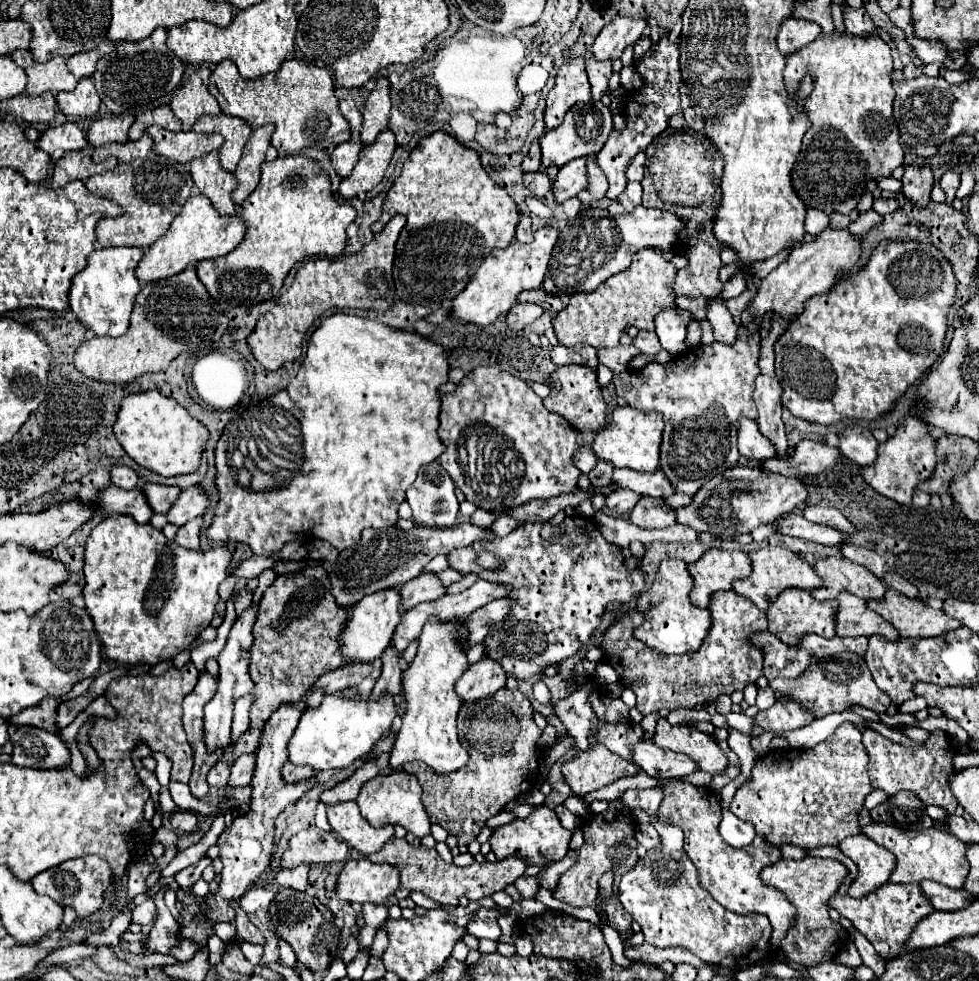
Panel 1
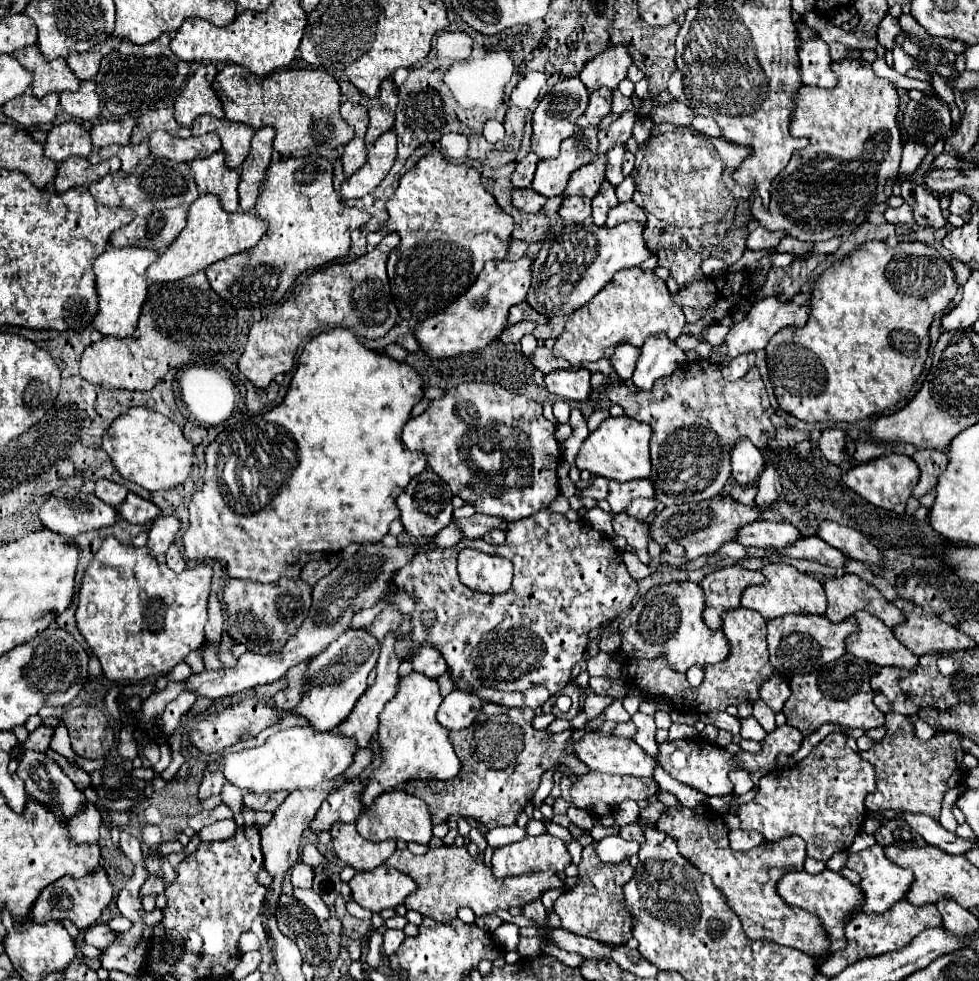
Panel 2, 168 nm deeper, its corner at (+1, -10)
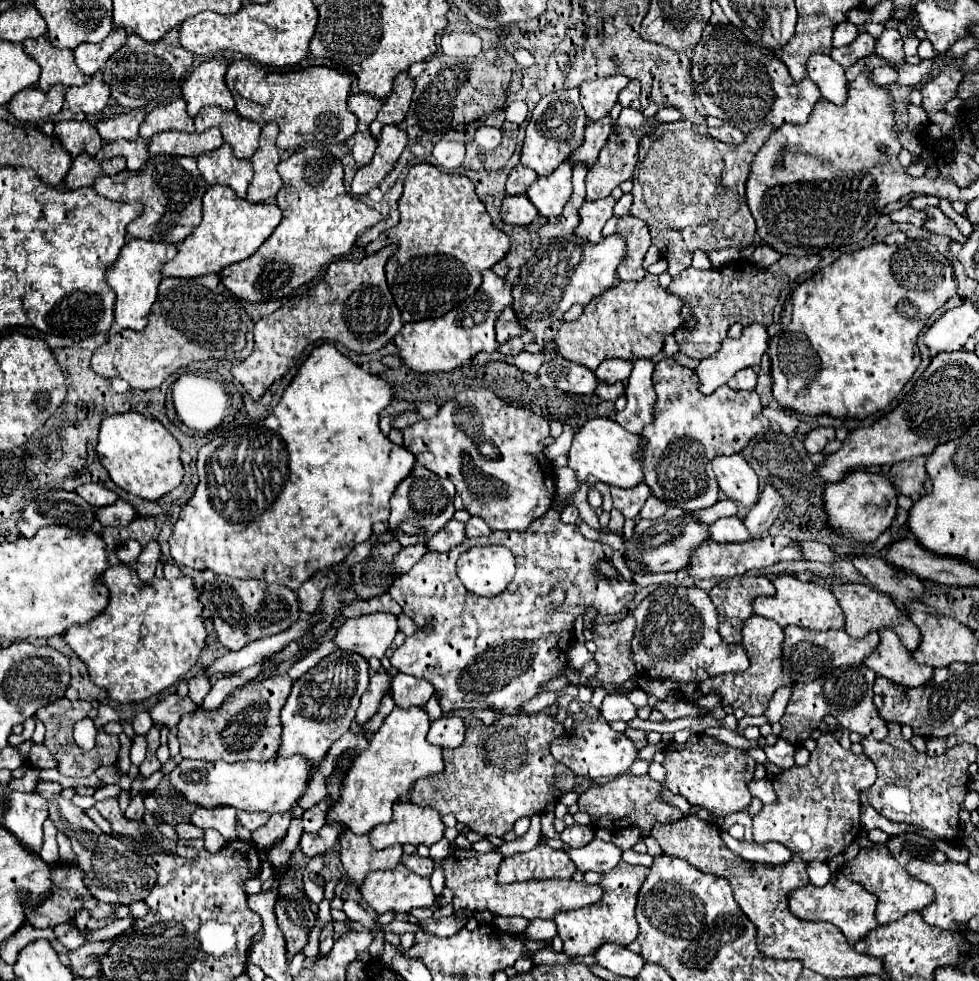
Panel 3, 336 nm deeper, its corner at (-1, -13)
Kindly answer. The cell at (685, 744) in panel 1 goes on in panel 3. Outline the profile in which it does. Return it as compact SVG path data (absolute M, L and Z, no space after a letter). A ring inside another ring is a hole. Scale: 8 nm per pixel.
M693 734L685 744L667 744L665 748L665 760L663 760L663 768L665 768L665 784L673 794L683 796L691 806L699 806L705 808L709 814L713 816L729 816L733 812L741 812L747 810L751 804L751 794L749 794L749 780L753 778L755 772L755 760L751 756L747 756L747 750L739 750L733 746L723 744L717 738L711 738L707 734Z

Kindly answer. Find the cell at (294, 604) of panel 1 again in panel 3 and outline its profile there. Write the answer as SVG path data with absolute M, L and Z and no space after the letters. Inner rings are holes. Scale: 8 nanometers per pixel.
M217 576L215 582L207 582L199 592L199 602L211 612L217 640L227 650L241 650L253 640L283 632L289 624L299 620L299 602L293 590L279 584L263 584L259 580L235 580L229 576Z

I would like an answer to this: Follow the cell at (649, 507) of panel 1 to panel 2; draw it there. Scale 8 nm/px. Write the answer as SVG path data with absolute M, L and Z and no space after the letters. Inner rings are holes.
M619 513L613 517L613 529L615 529L615 535L623 535L627 539L627 543L635 549L637 557L645 565L651 561L647 553L647 543L651 541L651 529L647 521L637 521L627 513Z

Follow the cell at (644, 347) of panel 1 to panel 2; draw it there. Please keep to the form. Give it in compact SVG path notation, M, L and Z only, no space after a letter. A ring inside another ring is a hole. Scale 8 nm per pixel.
M621 343L617 345L613 357L611 357L611 363L615 367L615 371L619 373L619 377L625 381L633 375L635 371L635 363L637 363L637 357L641 355L641 349L629 345L629 343Z

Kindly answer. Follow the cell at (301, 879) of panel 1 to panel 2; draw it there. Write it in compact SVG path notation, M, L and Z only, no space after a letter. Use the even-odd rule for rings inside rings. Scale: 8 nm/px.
M293 887L293 897L303 901L317 917L329 917L327 905L321 901L321 897L313 889L303 889L303 887Z

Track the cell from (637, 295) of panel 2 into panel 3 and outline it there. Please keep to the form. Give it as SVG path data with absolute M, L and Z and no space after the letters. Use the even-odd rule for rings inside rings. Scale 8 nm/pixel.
M647 274L641 282L619 282L591 300L577 320L563 322L555 334L557 350L567 360L583 364L589 370L595 370L607 358L631 362L651 358L663 350L665 336L673 334L681 326L681 306L683 300L661 288L653 274Z

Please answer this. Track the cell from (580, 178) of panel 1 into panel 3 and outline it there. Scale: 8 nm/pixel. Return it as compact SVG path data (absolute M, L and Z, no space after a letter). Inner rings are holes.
M653 118L653 120L647 120L643 126L633 128L633 130L627 128L627 126L613 126L613 132L611 132L607 144L601 148L597 166L587 172L587 198L589 198L589 200L601 200L601 198L609 196L615 186L619 186L621 182L625 182L625 180L629 180L629 178L633 176L633 168L635 168L637 158L639 158L637 148L639 148L641 138L643 138L645 134L655 132L655 128L661 126L661 124L663 124L661 120Z

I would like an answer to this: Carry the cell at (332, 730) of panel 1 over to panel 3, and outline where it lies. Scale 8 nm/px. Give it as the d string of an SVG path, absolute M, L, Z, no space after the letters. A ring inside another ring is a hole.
M301 756L279 758L269 762L207 762L207 760L183 760L173 768L169 774L171 788L181 796L185 802L203 806L203 808L217 808L217 806L231 806L245 812L287 812L295 806L295 800L305 794L309 784L311 766Z

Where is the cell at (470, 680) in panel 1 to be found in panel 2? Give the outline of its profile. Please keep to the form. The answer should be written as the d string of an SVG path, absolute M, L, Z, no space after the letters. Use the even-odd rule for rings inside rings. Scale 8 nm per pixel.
M455 689L443 699L437 711L437 721L441 721L441 725L449 729L465 729L473 723L483 703L485 701L475 693L467 689Z

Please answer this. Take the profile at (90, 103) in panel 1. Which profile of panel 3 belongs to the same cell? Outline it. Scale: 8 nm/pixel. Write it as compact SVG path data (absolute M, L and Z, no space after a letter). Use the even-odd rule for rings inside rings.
M95 72L87 84L71 86L65 92L65 100L69 104L69 110L75 114L101 112L109 100L109 96L111 96L111 90L103 82L103 72Z

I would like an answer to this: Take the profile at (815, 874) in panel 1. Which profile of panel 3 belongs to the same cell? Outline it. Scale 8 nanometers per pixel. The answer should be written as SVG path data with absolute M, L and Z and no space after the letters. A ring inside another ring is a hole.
M835 872L831 876L829 884L825 884L821 888L813 886L813 884L807 884L807 886L797 888L795 892L791 892L791 896L789 896L789 908L799 918L825 920L825 922L831 922L831 924L839 926L841 932L845 934L845 938L851 944L863 940L869 930L879 928L879 924L875 920L877 896L875 894L867 894L863 888L859 888L859 884L847 880L841 872Z

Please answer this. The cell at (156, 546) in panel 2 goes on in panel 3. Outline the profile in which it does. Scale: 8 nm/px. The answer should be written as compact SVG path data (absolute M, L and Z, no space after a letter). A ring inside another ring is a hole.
M153 540L149 542L143 552L139 554L137 558L137 564L135 564L135 572L139 574L139 580L143 584L151 582L153 576L155 576L155 568L157 568L157 562L161 560L161 550L159 550L159 544Z

